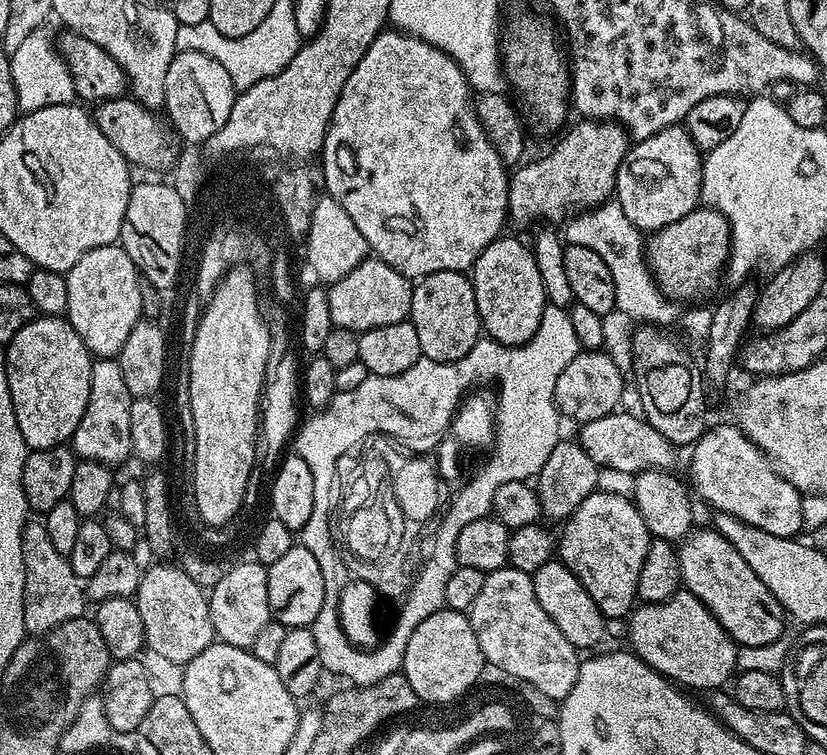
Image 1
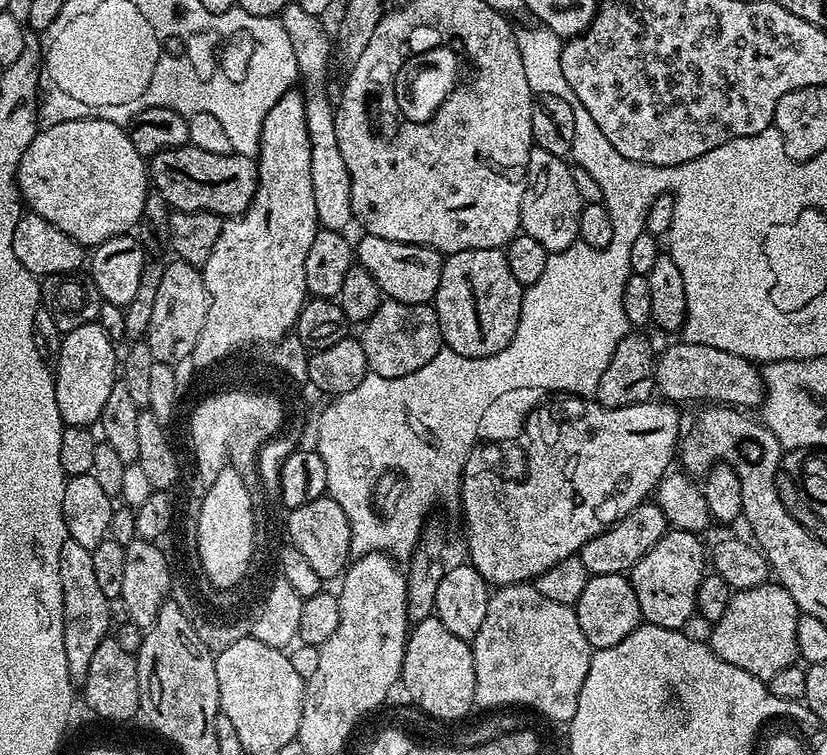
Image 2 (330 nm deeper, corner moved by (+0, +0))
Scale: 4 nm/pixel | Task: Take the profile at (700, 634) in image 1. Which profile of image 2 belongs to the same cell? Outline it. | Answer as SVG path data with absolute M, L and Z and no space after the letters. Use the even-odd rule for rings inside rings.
M779 583L742 588L733 591L726 612L711 625L710 647L722 662L730 662L730 666L738 666L738 670L766 682L797 659L796 623L800 618L794 598Z

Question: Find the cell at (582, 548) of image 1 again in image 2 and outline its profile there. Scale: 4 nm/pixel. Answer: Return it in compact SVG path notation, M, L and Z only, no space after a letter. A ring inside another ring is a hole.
M669 530L630 570L640 615L647 623L680 630L694 616L698 586L706 575L706 548L704 552L700 539L694 532Z

